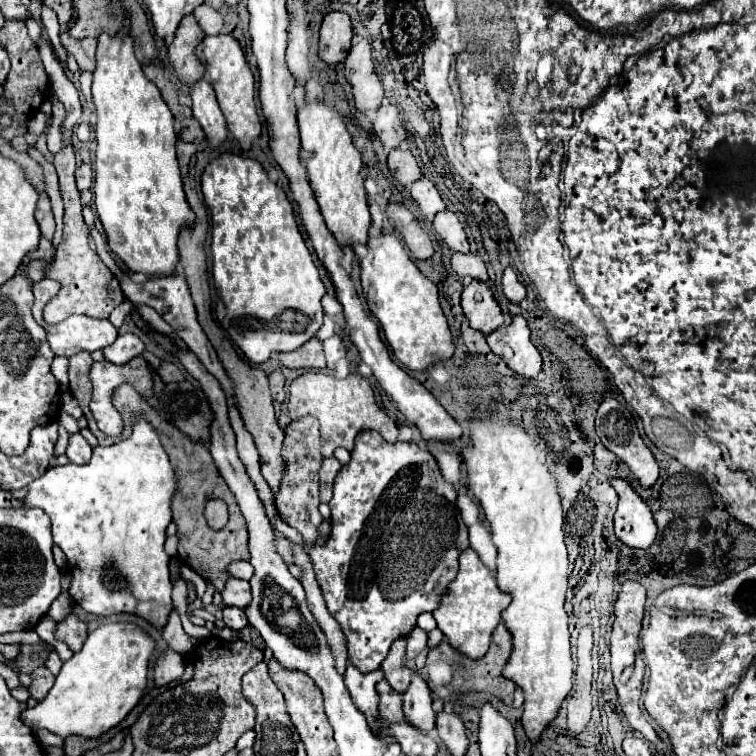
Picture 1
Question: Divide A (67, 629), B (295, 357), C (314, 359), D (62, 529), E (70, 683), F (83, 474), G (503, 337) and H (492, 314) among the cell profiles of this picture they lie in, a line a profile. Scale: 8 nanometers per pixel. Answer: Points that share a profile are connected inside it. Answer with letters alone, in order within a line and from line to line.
A
B C
D F
E
G
H

